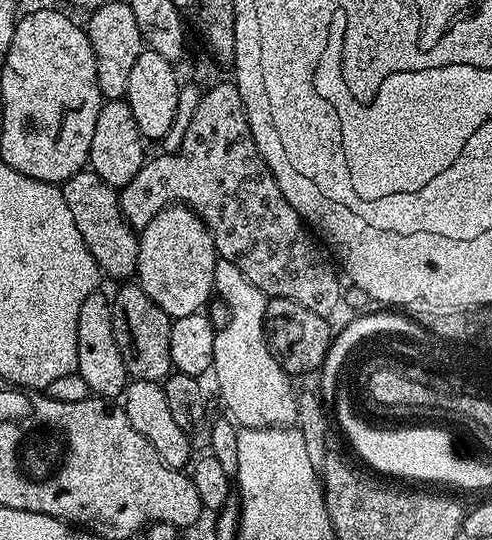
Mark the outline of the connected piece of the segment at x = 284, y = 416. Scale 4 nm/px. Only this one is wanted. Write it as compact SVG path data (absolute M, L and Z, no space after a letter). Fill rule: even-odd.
M218 261L215 268L213 288L218 299L225 302L229 309L229 322L215 333L213 345L212 377L217 377L217 390L221 393L221 402L226 406L228 417L238 427L263 428L264 426L289 426L297 420L297 394L291 383L290 375L277 363L277 357L265 339L265 303L267 296L235 264Z

